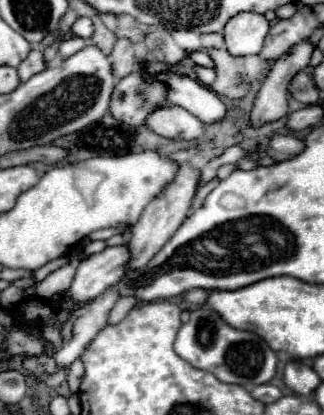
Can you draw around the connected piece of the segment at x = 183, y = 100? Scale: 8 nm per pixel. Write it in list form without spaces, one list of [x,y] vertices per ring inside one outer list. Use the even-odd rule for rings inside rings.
[[[154,75],[154,79],[166,81],[168,99],[172,105],[184,107],[196,115],[202,123],[220,123],[226,117],[226,107],[222,99],[206,85],[180,75]]]

